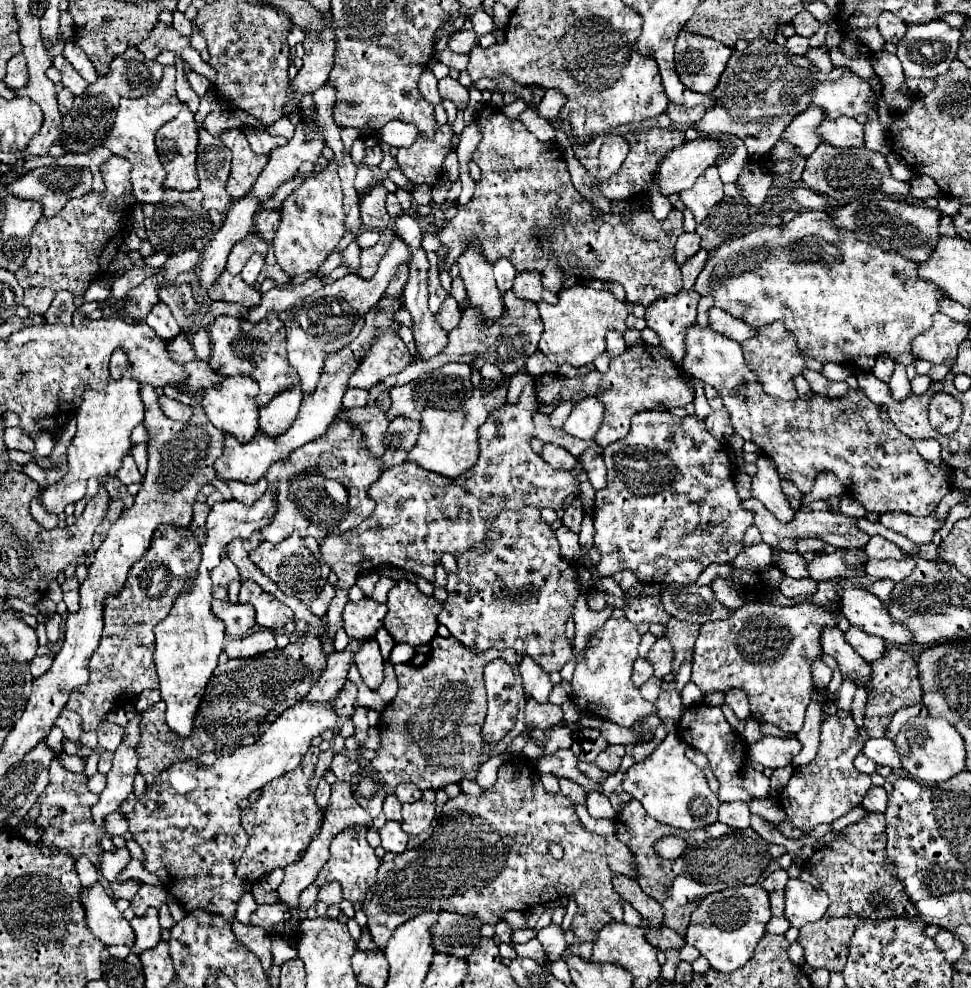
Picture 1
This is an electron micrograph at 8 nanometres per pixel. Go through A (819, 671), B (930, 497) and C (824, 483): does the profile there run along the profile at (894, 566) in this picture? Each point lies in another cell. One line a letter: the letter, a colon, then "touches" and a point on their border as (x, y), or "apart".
A: apart
B: apart
C: apart

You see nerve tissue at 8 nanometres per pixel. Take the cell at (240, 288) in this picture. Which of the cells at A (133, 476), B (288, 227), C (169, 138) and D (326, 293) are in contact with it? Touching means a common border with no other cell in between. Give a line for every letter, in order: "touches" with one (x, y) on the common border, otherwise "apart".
A: apart
B: apart
C: apart
D: apart

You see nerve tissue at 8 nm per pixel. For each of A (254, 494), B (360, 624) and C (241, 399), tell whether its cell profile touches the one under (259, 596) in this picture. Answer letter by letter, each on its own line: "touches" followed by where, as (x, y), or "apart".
A: apart
B: apart
C: apart

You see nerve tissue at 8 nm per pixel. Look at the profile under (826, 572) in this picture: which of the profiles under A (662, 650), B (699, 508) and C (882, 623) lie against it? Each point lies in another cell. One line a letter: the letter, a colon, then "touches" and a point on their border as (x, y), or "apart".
A: apart
B: apart
C: touches (847, 579)

